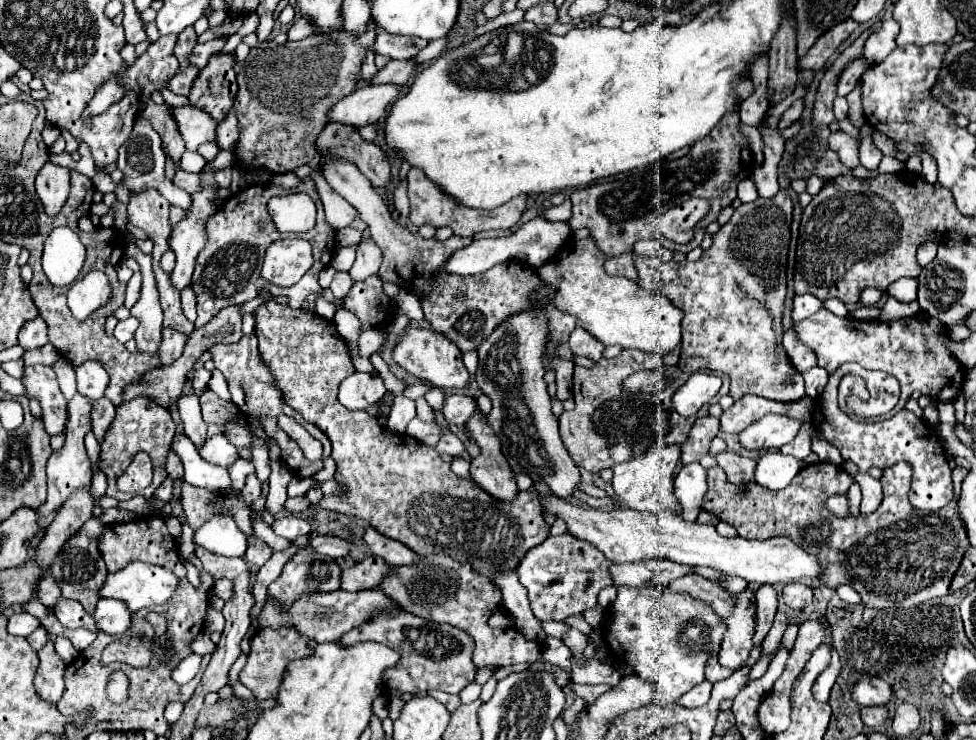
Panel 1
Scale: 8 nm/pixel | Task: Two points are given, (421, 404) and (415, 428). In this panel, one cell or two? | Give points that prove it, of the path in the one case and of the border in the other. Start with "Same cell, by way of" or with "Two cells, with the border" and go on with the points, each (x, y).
Two cells, with the border (416, 416), (427, 423), (437, 422)

